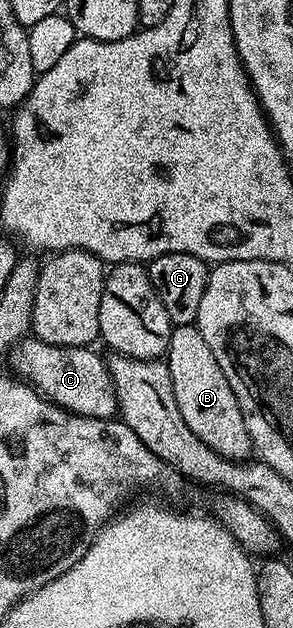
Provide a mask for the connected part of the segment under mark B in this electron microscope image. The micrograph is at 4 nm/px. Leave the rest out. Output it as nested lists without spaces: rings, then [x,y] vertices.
[[[195,324],[173,328],[166,364],[170,371],[170,383],[174,383],[174,400],[178,403],[178,411],[182,411],[182,419],[186,419],[186,427],[190,427],[190,431],[194,431],[194,435],[198,435],[206,447],[218,451],[231,461],[251,458],[254,450],[250,431],[246,431],[242,407],[238,407],[238,399],[230,383],[226,383],[226,375],[222,375],[222,367],[218,367],[214,351],[210,351]]]

